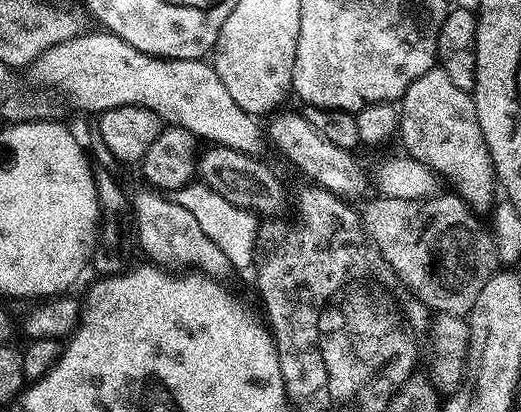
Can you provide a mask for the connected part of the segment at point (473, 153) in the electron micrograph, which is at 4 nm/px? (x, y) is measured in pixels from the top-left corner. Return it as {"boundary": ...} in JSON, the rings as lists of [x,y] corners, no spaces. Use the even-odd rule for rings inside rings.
{"boundary":[[[439,65],[430,68],[426,73],[422,73],[422,77],[418,77],[410,85],[410,89],[406,89],[404,98],[398,103],[398,138],[404,142],[404,147],[409,156],[417,159],[422,165],[432,168],[437,175],[447,179],[454,179],[456,185],[455,190],[461,199],[477,213],[485,213],[492,207],[492,194],[498,191],[496,171],[492,167],[492,158],[488,152],[488,146],[484,140],[482,129],[478,125],[478,113],[476,112],[476,100],[471,94],[462,89],[458,89],[458,85],[454,85],[454,81],[450,81],[450,77],[446,77],[446,73]]]}

